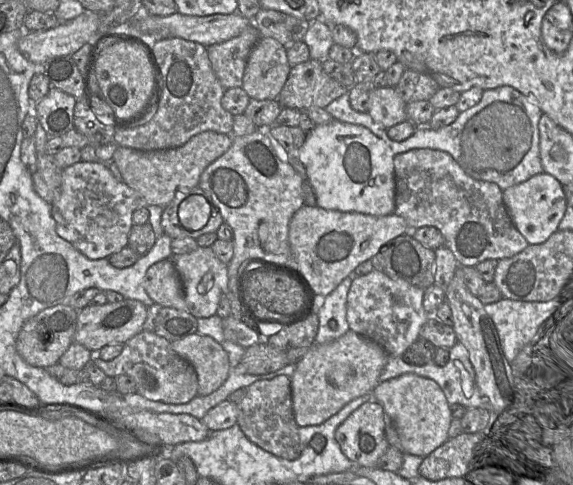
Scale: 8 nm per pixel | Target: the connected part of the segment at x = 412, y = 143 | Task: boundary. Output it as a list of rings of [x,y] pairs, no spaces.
[[[501,86],[483,91],[480,101],[460,112],[457,119],[440,129],[417,127],[409,138],[393,141],[387,129],[375,122],[368,112],[354,110],[348,92],[333,100],[325,110],[334,119],[368,128],[386,142],[394,155],[412,149],[435,149],[447,152],[470,177],[497,184],[502,191],[543,173],[540,159],[538,123],[543,114],[539,104],[511,86]]]

